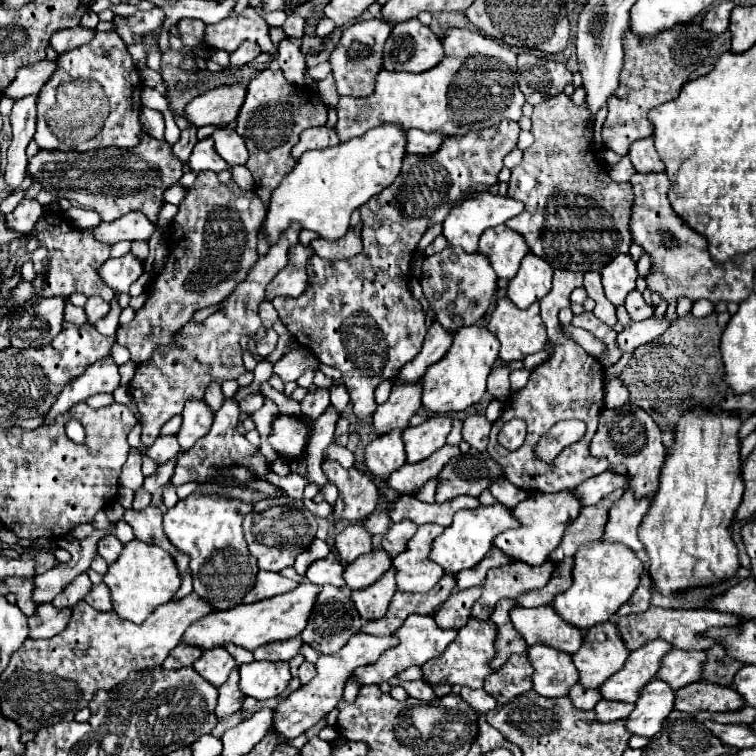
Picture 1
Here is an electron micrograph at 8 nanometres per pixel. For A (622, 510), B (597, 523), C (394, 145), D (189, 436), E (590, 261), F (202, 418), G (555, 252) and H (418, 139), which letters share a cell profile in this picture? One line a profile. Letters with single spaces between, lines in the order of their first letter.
A
B
C
D F
E G
H

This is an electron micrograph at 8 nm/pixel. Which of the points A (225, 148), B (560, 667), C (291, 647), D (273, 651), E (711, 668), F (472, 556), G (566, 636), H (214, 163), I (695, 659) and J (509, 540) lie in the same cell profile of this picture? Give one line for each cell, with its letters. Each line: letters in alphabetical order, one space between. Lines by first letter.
A
B
C D
E
F
G
H
I
J

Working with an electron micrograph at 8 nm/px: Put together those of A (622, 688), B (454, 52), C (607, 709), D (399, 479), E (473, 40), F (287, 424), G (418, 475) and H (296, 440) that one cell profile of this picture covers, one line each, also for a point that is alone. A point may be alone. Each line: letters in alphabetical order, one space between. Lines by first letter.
A
B E
C
D G
F H

